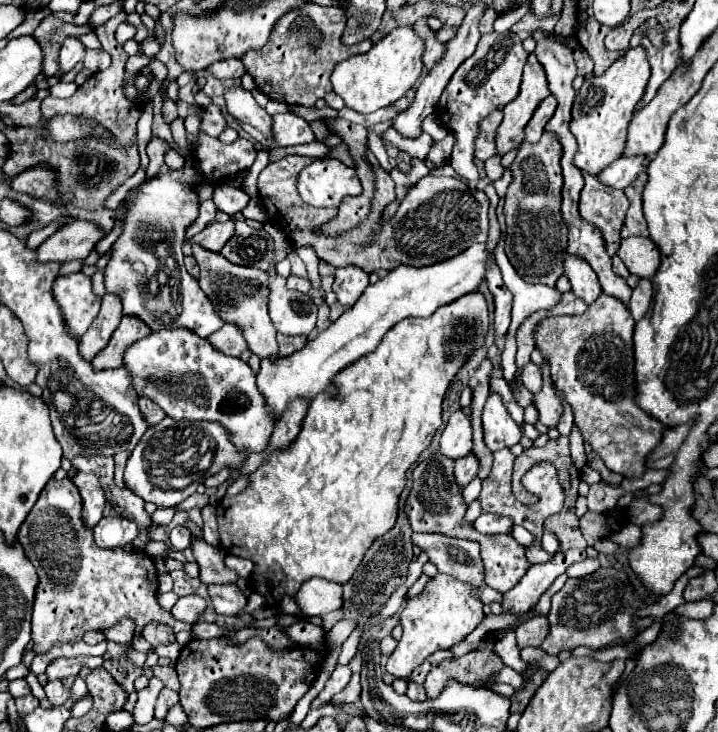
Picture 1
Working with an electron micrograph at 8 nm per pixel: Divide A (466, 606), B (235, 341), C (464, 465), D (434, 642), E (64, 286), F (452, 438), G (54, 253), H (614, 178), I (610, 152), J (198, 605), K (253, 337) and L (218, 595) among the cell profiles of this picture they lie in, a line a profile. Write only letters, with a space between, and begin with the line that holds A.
A D
B
C
E
F
G
H
I
J
K
L

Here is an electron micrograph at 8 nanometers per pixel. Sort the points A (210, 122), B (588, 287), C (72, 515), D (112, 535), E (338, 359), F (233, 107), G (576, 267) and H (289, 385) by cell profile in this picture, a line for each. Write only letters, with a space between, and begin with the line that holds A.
A
B G
C
D
E H
F

